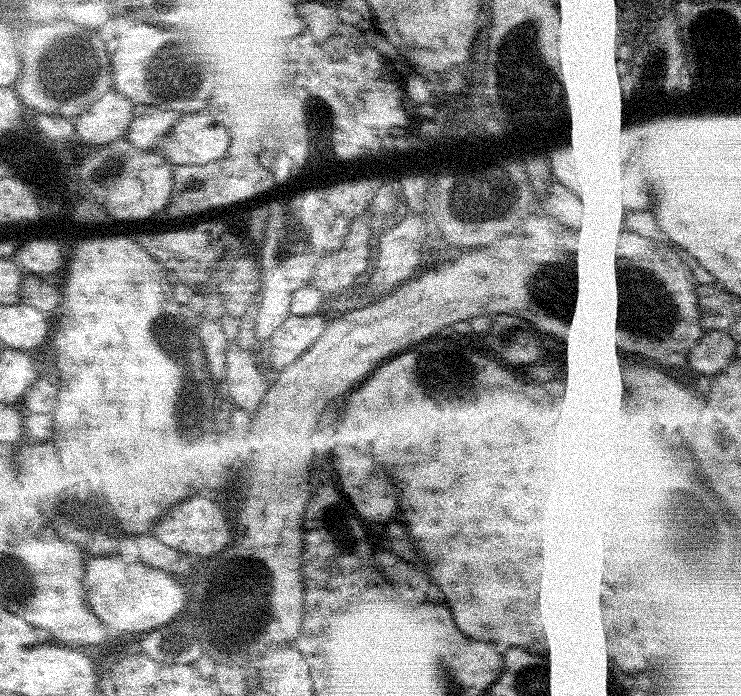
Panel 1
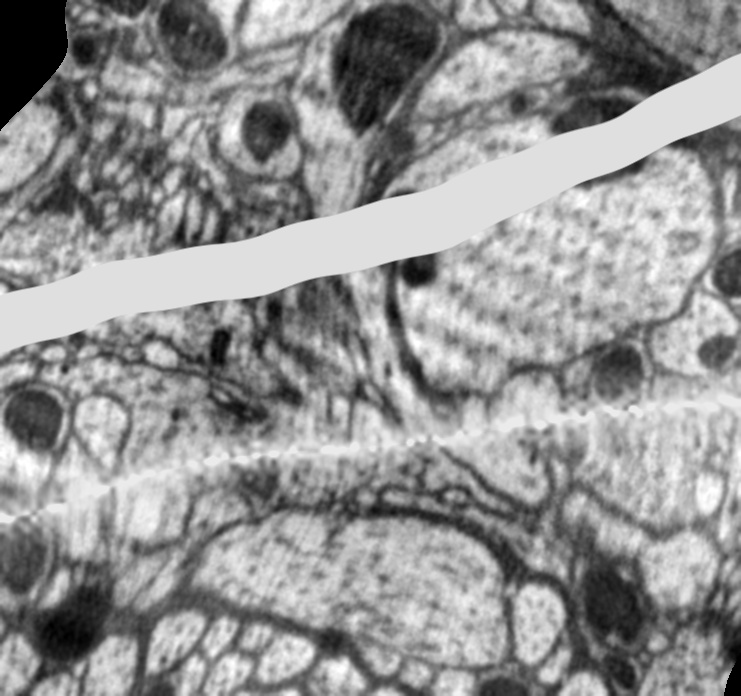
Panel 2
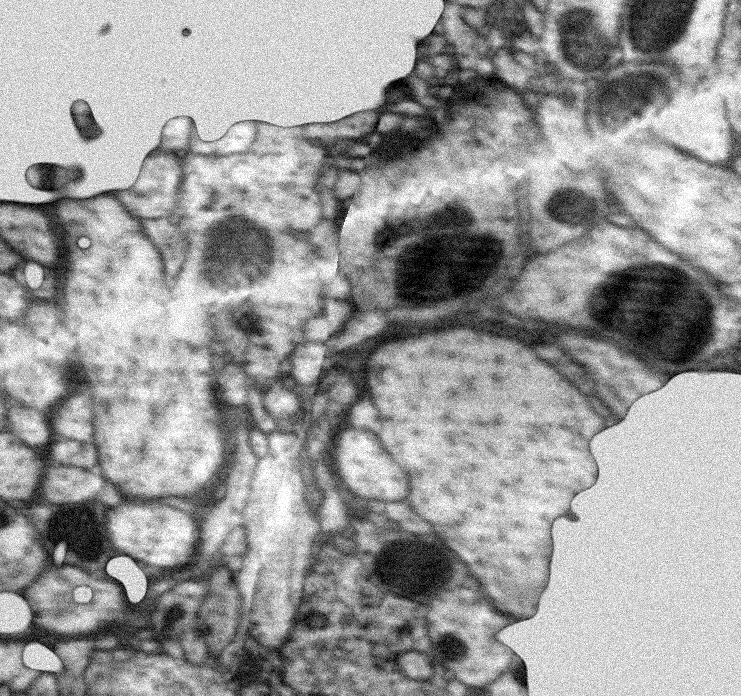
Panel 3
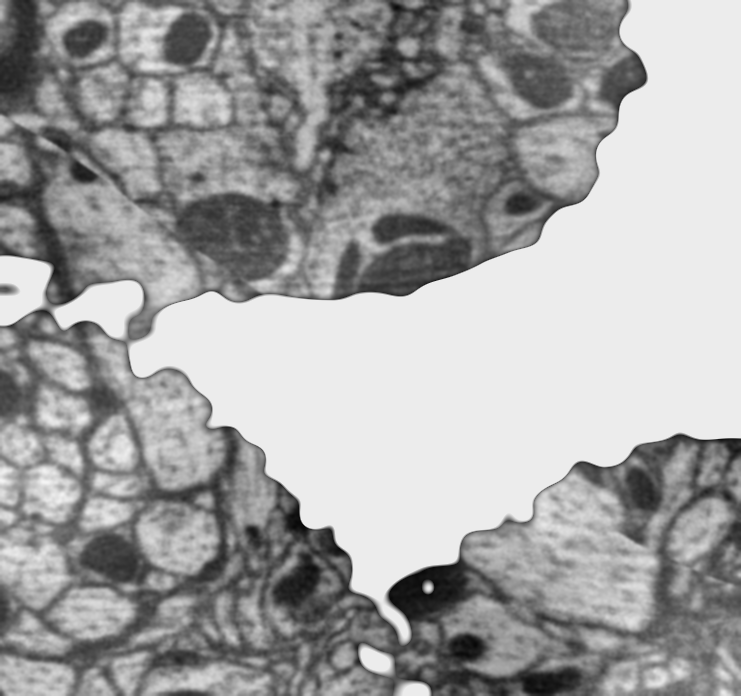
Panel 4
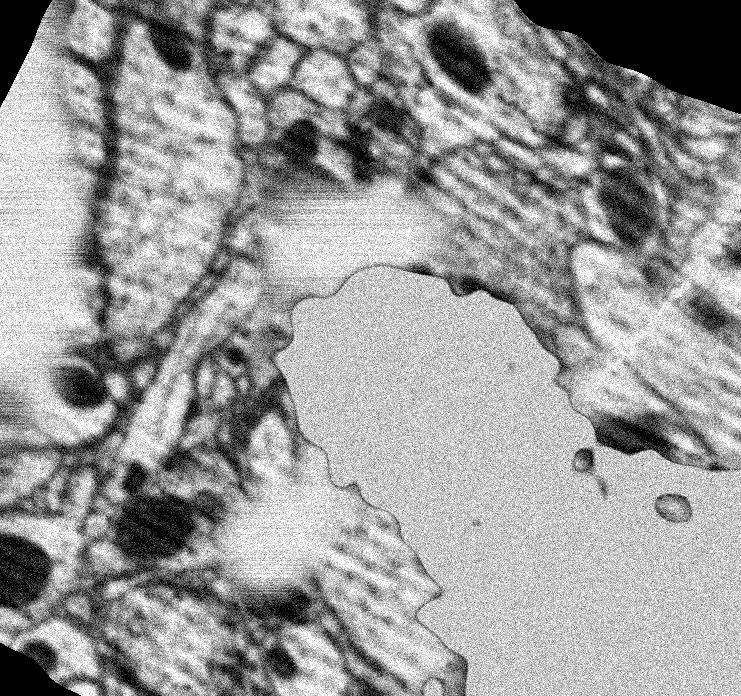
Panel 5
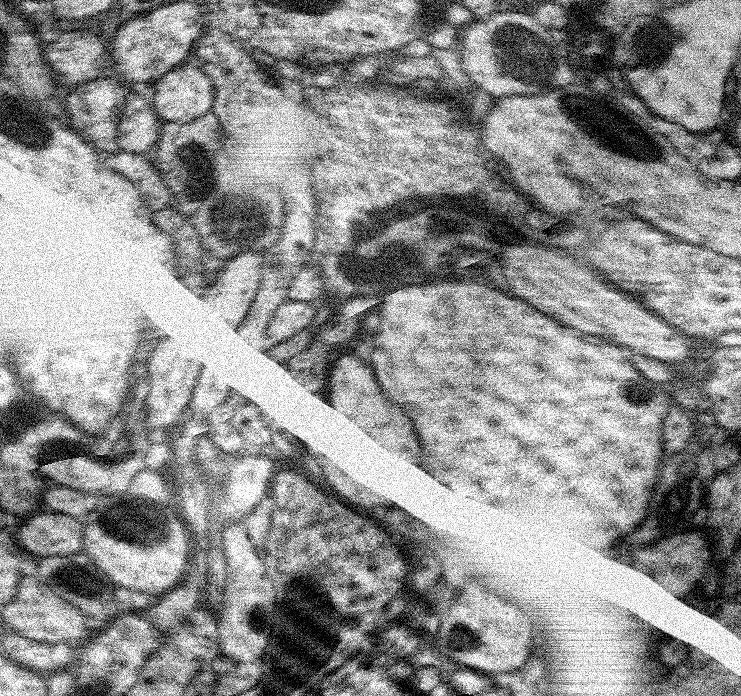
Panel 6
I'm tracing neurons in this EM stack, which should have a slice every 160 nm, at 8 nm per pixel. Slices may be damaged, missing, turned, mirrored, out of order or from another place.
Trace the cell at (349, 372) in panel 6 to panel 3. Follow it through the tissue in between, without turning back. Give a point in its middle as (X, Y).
(369, 471)

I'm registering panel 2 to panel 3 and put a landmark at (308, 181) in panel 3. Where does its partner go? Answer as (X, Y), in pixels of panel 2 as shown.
(175, 368)

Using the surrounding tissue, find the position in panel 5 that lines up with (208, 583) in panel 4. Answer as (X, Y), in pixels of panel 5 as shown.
(82, 463)

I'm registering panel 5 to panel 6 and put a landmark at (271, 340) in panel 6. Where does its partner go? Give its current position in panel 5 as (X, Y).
(280, 325)

